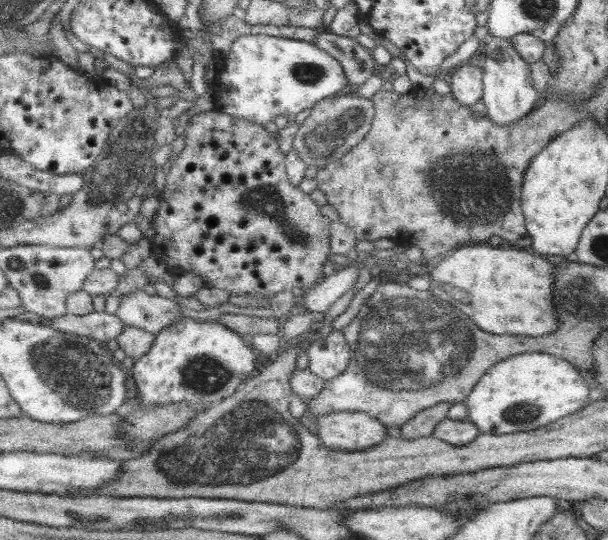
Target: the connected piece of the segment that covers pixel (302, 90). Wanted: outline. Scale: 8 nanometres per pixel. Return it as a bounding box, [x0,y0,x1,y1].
[218,34,349,125]

